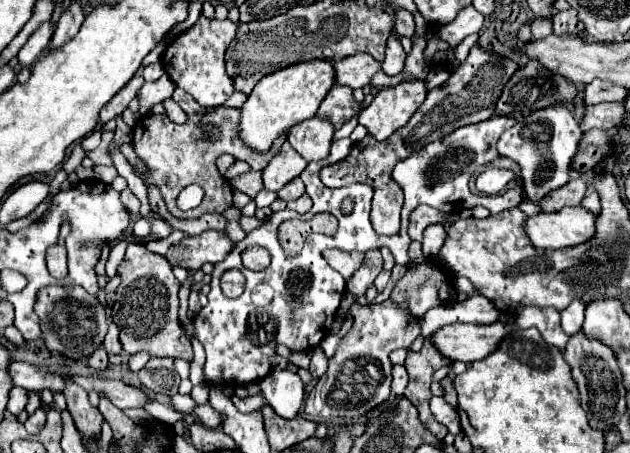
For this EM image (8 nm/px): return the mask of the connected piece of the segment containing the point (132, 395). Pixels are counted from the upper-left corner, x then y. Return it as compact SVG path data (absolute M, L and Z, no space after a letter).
M72 375L72 381L76 381L84 391L96 389L98 393L102 391L118 409L132 409L132 407L144 407L150 403L150 395L142 387L132 387L124 381L118 379L102 379L96 375L82 377L82 375Z

